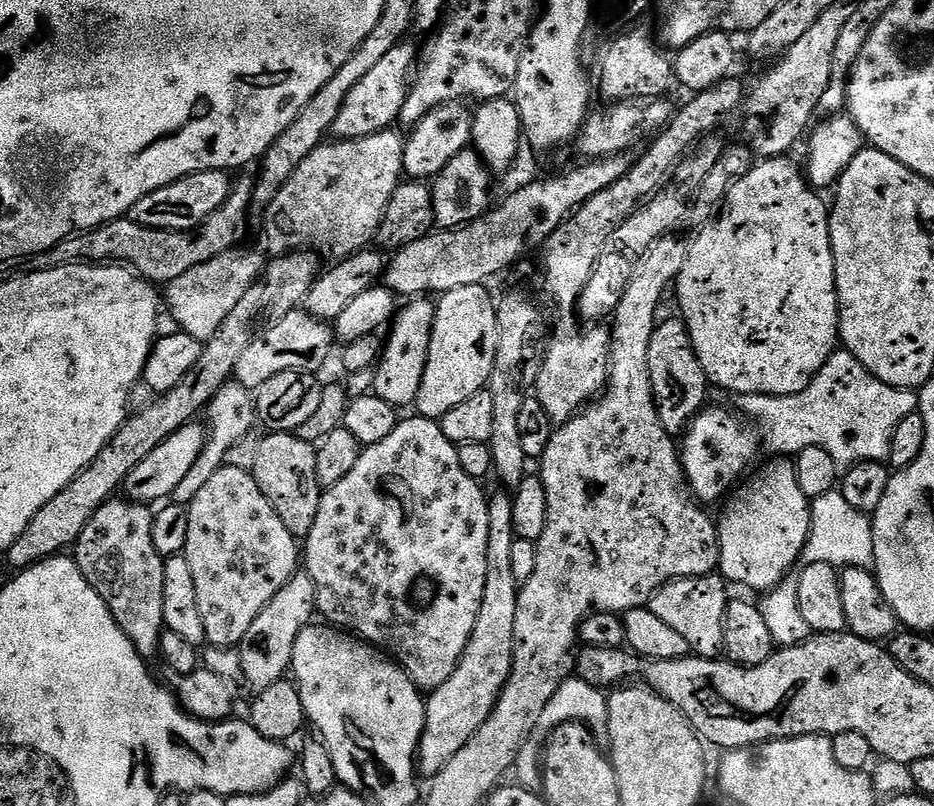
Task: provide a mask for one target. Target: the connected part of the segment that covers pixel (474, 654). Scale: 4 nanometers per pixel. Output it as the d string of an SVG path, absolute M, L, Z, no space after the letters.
M500 490L497 496L488 496L488 513L490 514L490 546L486 554L486 590L482 590L482 610L478 610L478 622L474 622L474 630L470 634L470 642L466 642L466 650L459 665L446 678L442 686L431 689L424 709L424 733L420 739L418 753L418 772L421 777L431 778L468 744L470 738L481 728L482 722L489 717L496 705L496 700L504 688L505 682L512 672L514 654L514 614L518 614L518 594L520 588L512 572L512 547L517 540L514 530L514 506L512 496Z

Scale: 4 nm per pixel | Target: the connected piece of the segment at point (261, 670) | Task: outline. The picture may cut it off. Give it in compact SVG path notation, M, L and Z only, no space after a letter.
M297 571L296 575L270 598L266 610L254 618L254 626L246 630L246 638L238 646L242 668L245 672L244 684L252 687L253 693L266 690L266 686L274 686L279 680L289 675L294 654L294 642L298 642L298 634L313 623L312 616L316 611L316 587L307 571Z

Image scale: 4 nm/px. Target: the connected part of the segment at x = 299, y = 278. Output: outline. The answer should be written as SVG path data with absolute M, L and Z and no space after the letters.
M312 250L289 252L286 256L267 261L260 279L254 282L242 302L238 302L230 318L222 322L218 334L214 334L214 338L201 347L200 357L190 375L182 378L174 390L157 395L148 408L129 415L112 441L104 447L102 454L98 454L98 458L83 468L74 482L70 482L70 486L58 490L58 494L54 494L54 498L50 498L50 502L46 502L46 506L34 514L34 518L30 518L30 526L26 526L24 533L6 553L6 560L12 570L31 568L33 564L63 553L75 545L82 530L86 530L86 522L90 522L102 505L123 489L130 470L134 470L134 466L138 466L138 462L142 462L142 458L146 458L154 446L166 442L170 434L193 423L199 417L196 415L199 412L201 415L207 409L214 394L218 394L218 390L222 390L222 386L233 379L238 358L242 358L246 346L250 346L250 342L254 342L254 338L264 329L286 318L286 314L297 311L307 301L310 286L322 268L319 262L317 253Z

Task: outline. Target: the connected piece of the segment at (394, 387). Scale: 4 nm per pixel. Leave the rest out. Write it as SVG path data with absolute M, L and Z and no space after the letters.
M412 298L397 311L391 321L392 333L384 340L384 351L376 365L376 377L371 391L382 402L390 402L397 410L415 405L418 386L422 386L422 374L426 370L426 358L430 354L430 334L434 330L436 304L428 298Z

